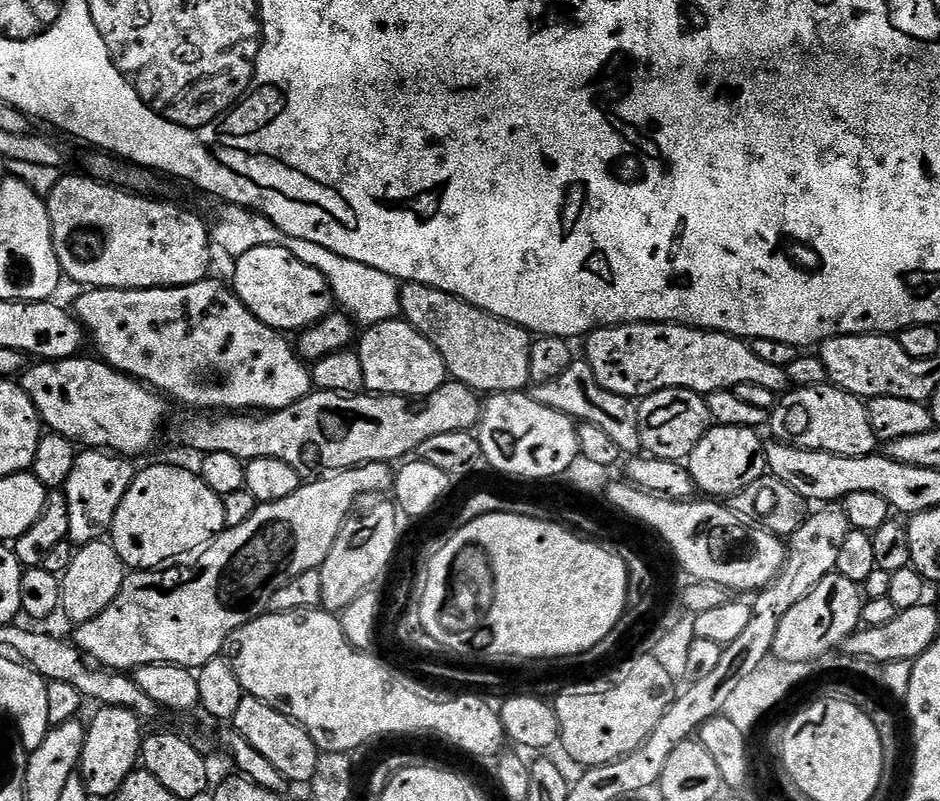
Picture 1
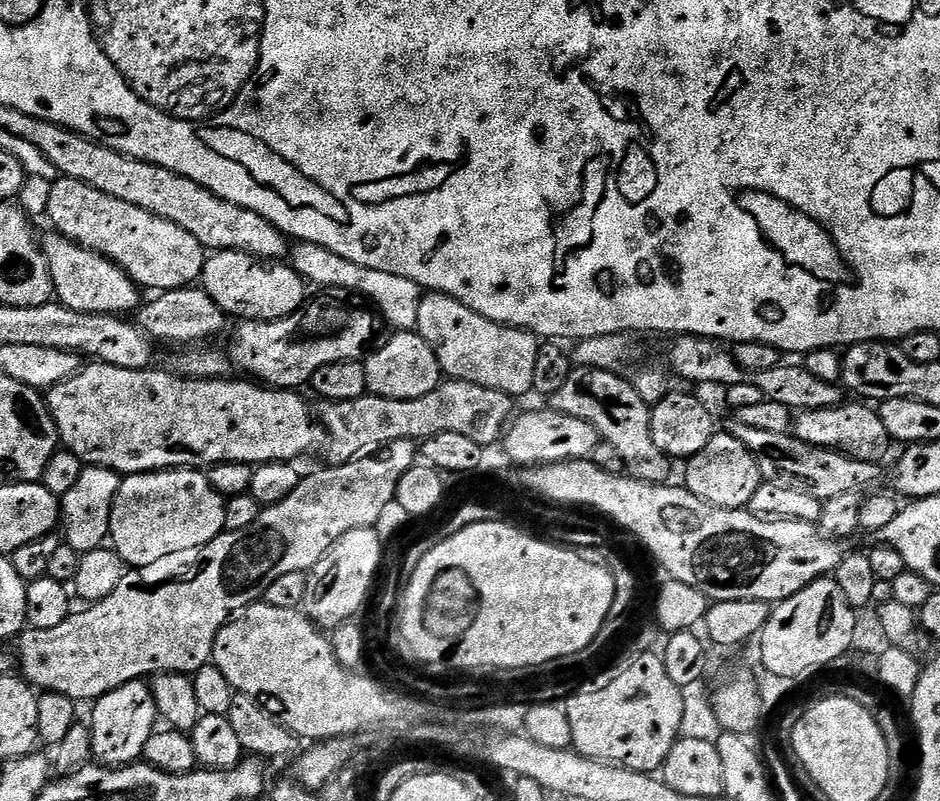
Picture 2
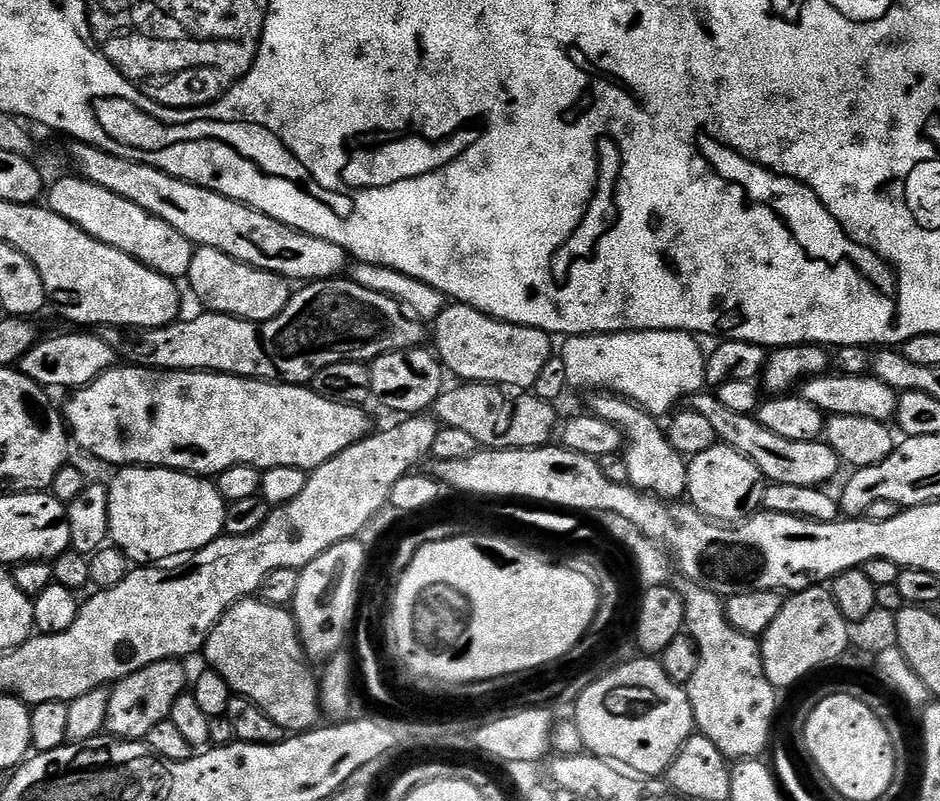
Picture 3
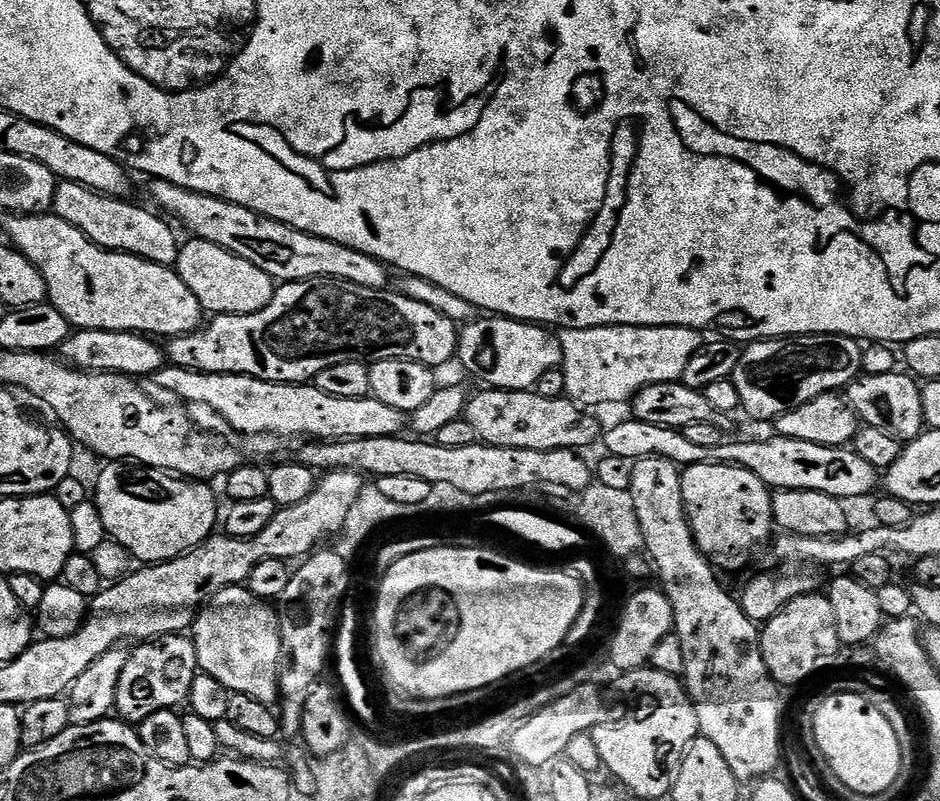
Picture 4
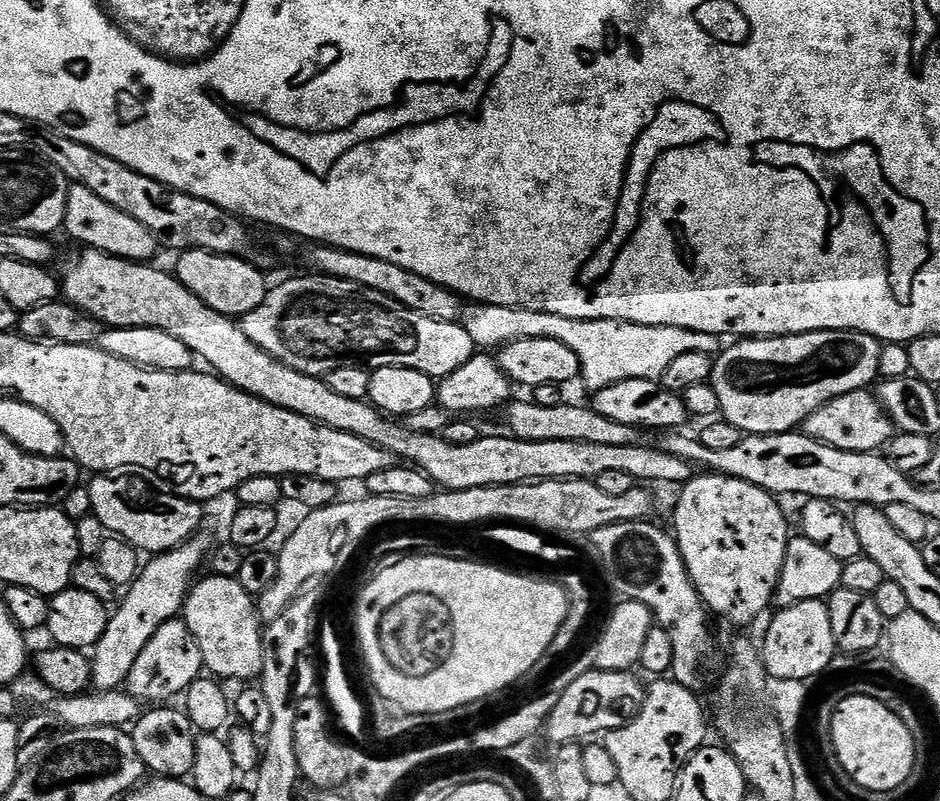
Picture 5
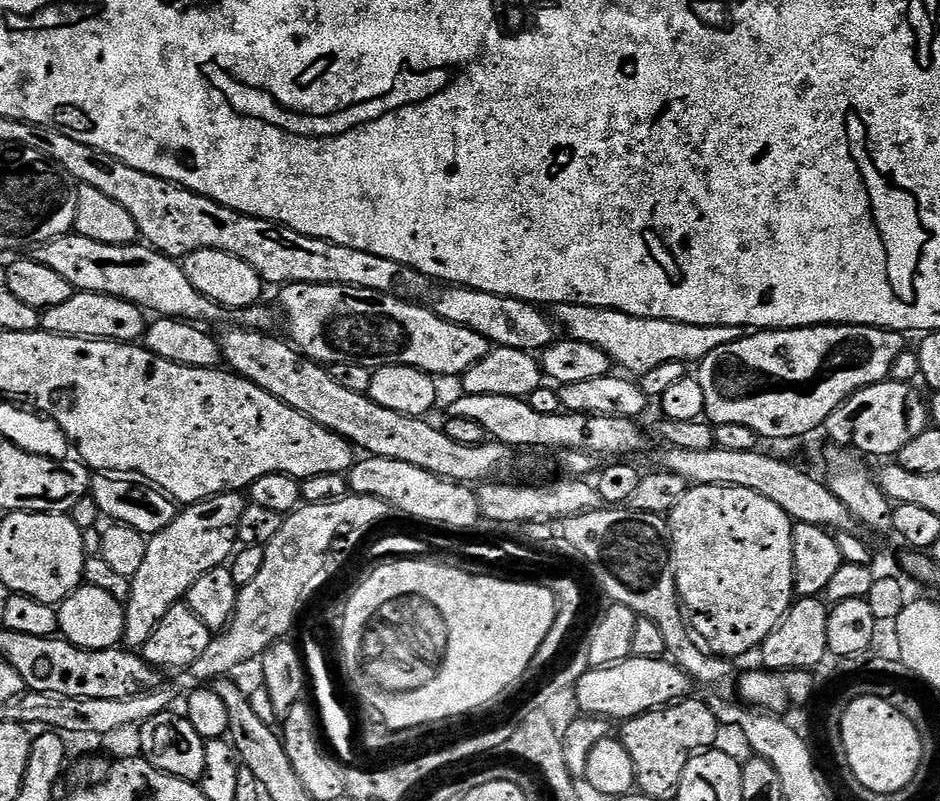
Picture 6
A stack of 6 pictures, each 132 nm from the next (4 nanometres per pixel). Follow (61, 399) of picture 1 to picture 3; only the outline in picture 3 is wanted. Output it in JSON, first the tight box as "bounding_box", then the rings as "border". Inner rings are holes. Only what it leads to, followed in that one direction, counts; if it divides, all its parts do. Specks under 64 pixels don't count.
{"bounding_box":[62,366,374,478],"border":[[[113,366],[107,372],[102,373],[96,380],[92,380],[85,388],[75,389],[68,400],[68,405],[63,405],[62,412],[66,417],[67,427],[70,429],[71,439],[84,452],[89,452],[96,460],[104,464],[116,464],[115,466],[147,466],[150,468],[174,468],[177,472],[190,472],[197,476],[212,478],[222,470],[226,470],[235,464],[249,464],[261,470],[277,468],[278,466],[294,466],[311,470],[330,462],[342,450],[354,446],[359,440],[364,439],[373,431],[374,425],[370,417],[364,413],[365,409],[359,404],[343,404],[342,402],[330,402],[322,398],[311,387],[299,384],[267,384],[264,378],[249,378],[246,376],[226,376],[215,372],[202,372],[199,370],[181,370],[169,372],[167,370],[145,370],[140,366],[127,366],[120,368]]]}

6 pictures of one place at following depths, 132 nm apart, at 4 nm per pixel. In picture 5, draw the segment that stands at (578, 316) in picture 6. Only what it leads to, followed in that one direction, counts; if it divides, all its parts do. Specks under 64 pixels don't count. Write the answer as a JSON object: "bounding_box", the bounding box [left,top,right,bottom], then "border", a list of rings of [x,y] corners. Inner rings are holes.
{"bounding_box":[458,302,721,393],"border":[[[472,302],[465,307],[464,312],[460,315],[458,323],[466,330],[466,334],[470,334],[470,338],[474,338],[477,349],[480,350],[499,350],[506,344],[512,343],[513,340],[521,340],[522,338],[554,338],[558,342],[562,342],[566,346],[570,346],[570,350],[574,350],[574,354],[578,354],[580,359],[580,371],[586,377],[588,375],[589,393],[596,393],[606,386],[610,386],[614,382],[626,382],[630,378],[642,378],[643,380],[660,380],[664,371],[670,366],[670,362],[674,362],[674,358],[680,357],[682,354],[690,354],[691,352],[707,352],[716,354],[721,351],[721,337],[714,334],[706,334],[705,332],[695,332],[694,330],[686,330],[685,328],[671,328],[670,326],[642,326],[641,324],[631,324],[625,320],[575,320],[574,318],[563,317],[562,314],[548,314],[542,310],[530,310],[529,308],[511,308],[510,306],[494,306],[493,304],[482,304]]]}

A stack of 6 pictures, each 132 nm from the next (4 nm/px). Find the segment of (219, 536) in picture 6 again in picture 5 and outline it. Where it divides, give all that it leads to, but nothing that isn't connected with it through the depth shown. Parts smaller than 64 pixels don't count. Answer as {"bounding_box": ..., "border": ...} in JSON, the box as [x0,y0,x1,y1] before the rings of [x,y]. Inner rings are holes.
{"bounding_box":[91,530,214,692],"border":[[[201,530],[196,535],[191,536],[185,544],[180,544],[176,548],[171,548],[168,552],[161,552],[153,555],[152,560],[143,565],[139,576],[133,584],[128,585],[123,593],[122,599],[119,601],[120,609],[115,609],[114,614],[109,615],[108,625],[106,626],[106,634],[102,634],[102,638],[97,642],[94,651],[91,653],[92,681],[91,687],[98,692],[114,692],[123,689],[128,683],[128,675],[130,670],[134,670],[134,662],[138,662],[138,654],[142,654],[146,642],[150,642],[150,638],[154,638],[154,634],[158,634],[160,627],[167,620],[175,620],[184,611],[184,599],[188,597],[188,590],[192,587],[197,579],[200,567],[205,567],[206,561],[209,559],[210,553],[213,551],[214,543],[206,534],[207,531]]]}

